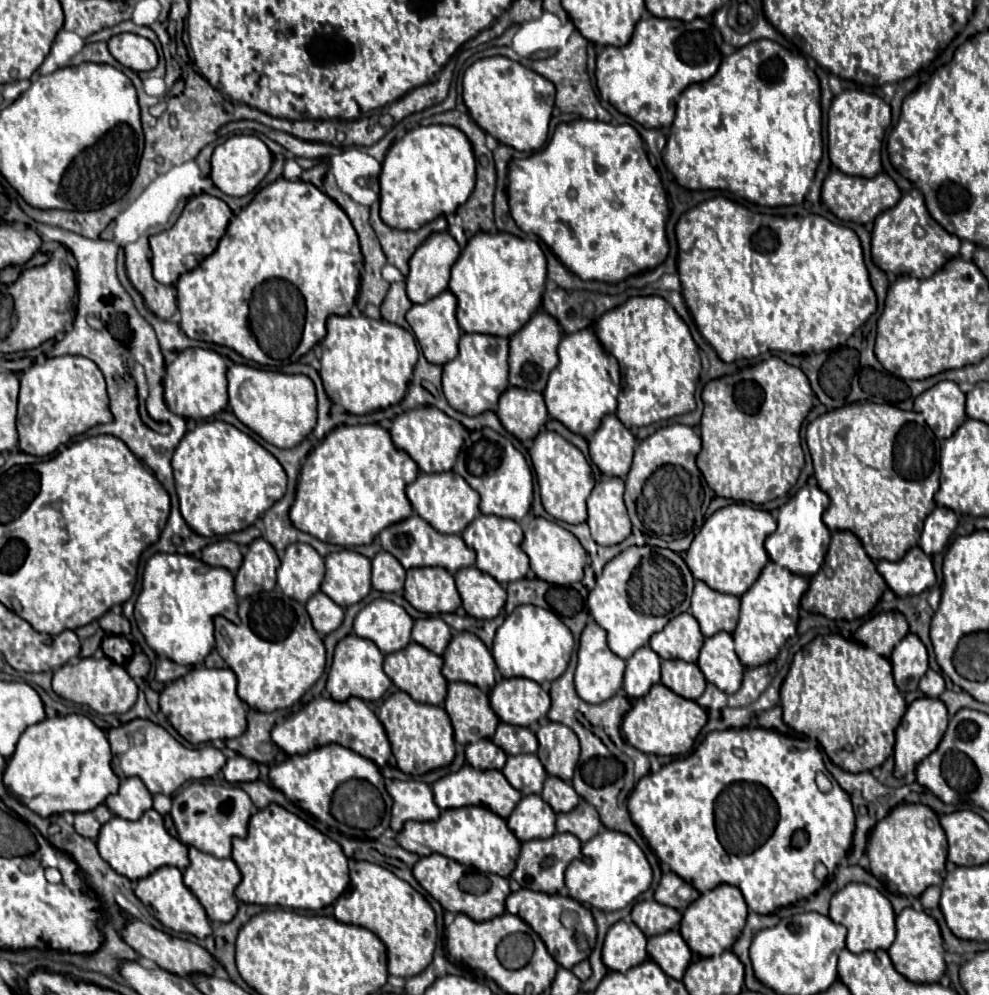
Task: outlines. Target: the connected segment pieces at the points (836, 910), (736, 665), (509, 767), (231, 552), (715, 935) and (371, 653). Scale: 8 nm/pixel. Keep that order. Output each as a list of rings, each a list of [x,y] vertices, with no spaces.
[[[847,884],[843,890],[835,892],[829,906],[829,918],[847,928],[847,950],[859,954],[863,950],[887,950],[895,940],[895,912],[891,902],[873,886],[867,884]]]
[[[717,632],[715,636],[707,638],[701,648],[697,664],[707,682],[715,684],[719,690],[727,694],[739,690],[745,668],[735,654],[731,634]]]
[[[517,754],[507,758],[503,776],[515,790],[519,790],[523,796],[529,796],[543,790],[547,772],[535,754]]]
[[[221,540],[215,544],[209,544],[201,550],[201,560],[209,566],[217,566],[217,568],[227,568],[229,572],[237,572],[239,564],[243,562],[243,554],[241,548],[231,542],[231,540]]]
[[[721,884],[715,890],[701,894],[695,902],[689,904],[689,908],[683,912],[679,934],[683,936],[683,940],[687,940],[687,946],[695,954],[711,958],[723,954],[733,946],[733,942],[741,936],[745,920],[747,920],[747,904],[743,900],[743,894],[735,886]]]
[[[355,634],[345,636],[335,646],[333,664],[327,678],[327,692],[331,694],[333,700],[349,700],[353,696],[365,702],[379,700],[391,686],[389,676],[383,672],[383,660],[385,660],[385,654],[381,654],[381,650],[371,640],[359,638]]]

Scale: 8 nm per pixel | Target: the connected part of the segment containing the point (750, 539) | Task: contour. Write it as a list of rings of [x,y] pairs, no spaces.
[[[729,504],[705,520],[683,558],[695,580],[701,580],[723,594],[743,596],[743,592],[759,578],[763,566],[771,561],[763,542],[773,530],[775,520],[769,512],[749,504]]]

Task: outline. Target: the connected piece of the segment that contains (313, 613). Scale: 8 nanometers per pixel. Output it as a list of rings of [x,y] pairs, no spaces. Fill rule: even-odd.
[[[317,592],[309,602],[307,602],[307,612],[311,616],[313,628],[321,634],[327,636],[333,630],[337,630],[343,622],[343,608],[335,604],[327,594]]]

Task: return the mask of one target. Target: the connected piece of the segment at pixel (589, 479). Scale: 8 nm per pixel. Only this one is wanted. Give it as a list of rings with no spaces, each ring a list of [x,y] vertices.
[[[539,432],[533,440],[533,448],[529,450],[531,454],[531,462],[537,474],[537,484],[541,488],[541,500],[545,510],[567,524],[581,524],[587,520],[587,498],[593,490],[593,474],[591,474],[591,466],[585,460],[585,456],[581,454],[581,450],[577,446],[573,446],[571,442],[567,442],[563,436],[559,436],[557,432]]]

